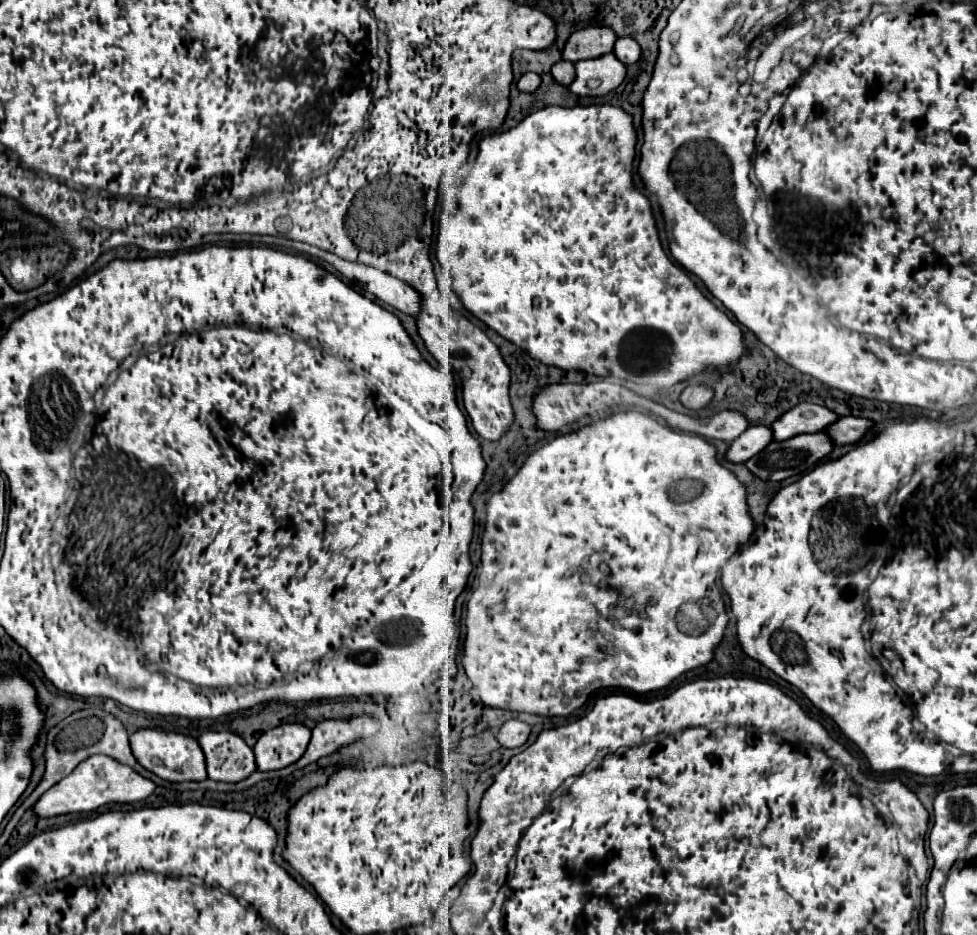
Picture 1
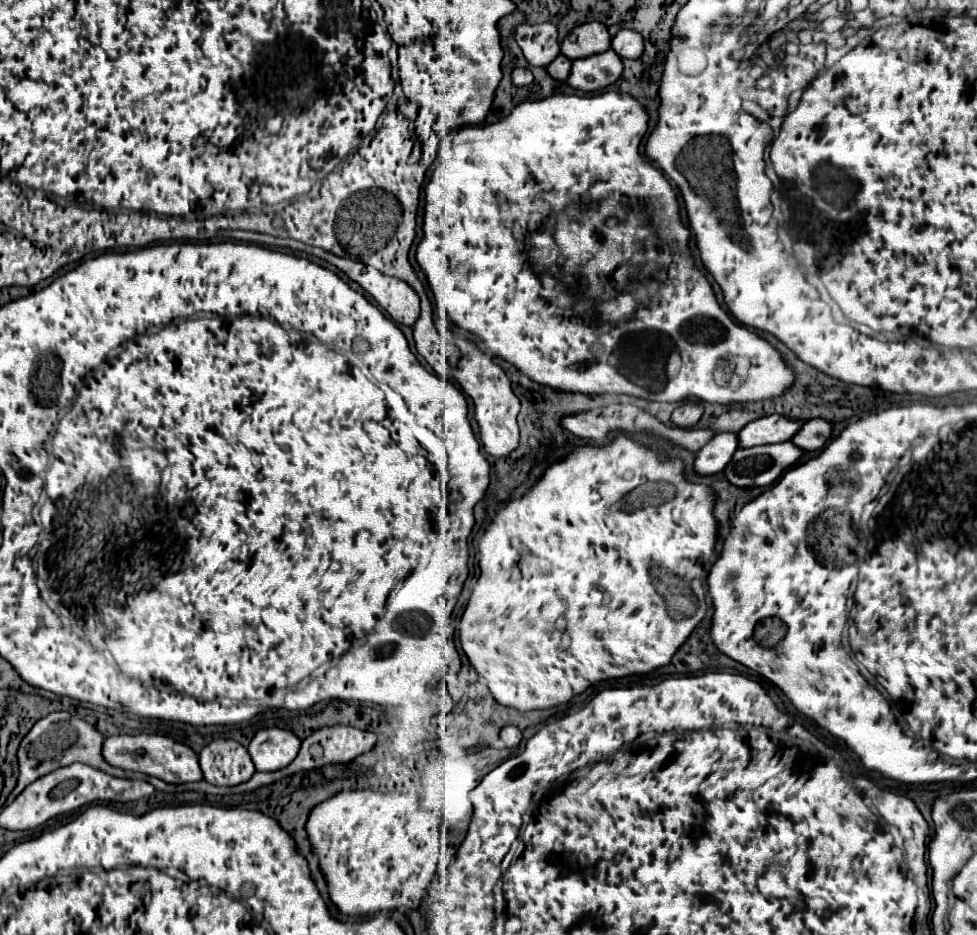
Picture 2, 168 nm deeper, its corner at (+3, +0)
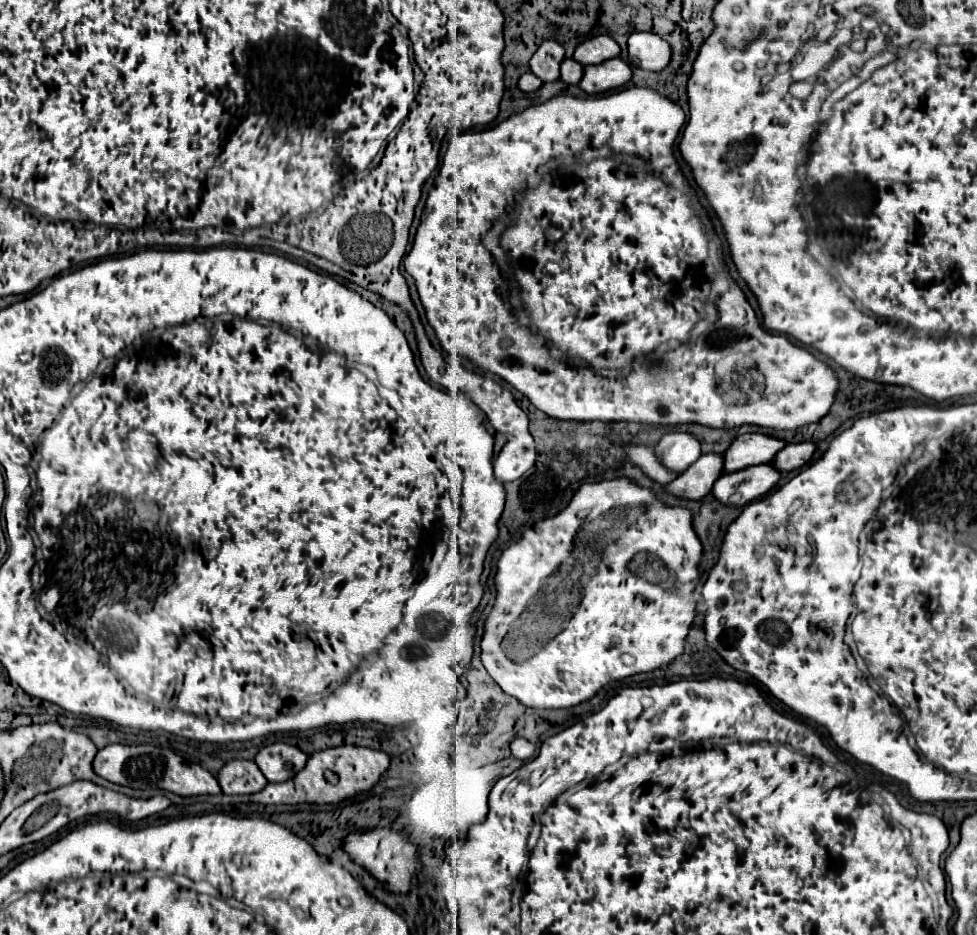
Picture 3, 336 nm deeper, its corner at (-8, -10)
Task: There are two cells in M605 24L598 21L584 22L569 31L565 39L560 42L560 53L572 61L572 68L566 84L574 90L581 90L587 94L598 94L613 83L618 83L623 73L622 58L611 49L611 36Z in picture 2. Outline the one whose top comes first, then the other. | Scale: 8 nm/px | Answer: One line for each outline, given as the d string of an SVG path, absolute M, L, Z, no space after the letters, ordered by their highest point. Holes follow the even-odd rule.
M598 21L575 26L560 42L560 53L570 61L601 54L611 49L612 38L607 30L607 26Z
M612 49L589 56L572 60L572 68L566 84L574 90L581 90L587 94L598 94L613 83L618 83L623 73L622 58Z

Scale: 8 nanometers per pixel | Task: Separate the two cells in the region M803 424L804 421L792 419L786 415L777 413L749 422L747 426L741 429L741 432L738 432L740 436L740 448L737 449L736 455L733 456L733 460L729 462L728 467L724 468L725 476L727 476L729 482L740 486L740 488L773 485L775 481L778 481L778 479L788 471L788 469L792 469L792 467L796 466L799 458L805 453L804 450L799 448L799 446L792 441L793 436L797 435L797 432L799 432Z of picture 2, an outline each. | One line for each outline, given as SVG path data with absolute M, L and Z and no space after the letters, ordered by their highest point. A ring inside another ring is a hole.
M777 413L758 418L749 422L741 432L738 432L740 447L749 448L792 440L803 424L804 421Z
M794 441L737 449L733 460L724 468L731 484L740 488L773 485L788 469L796 466L805 453Z

